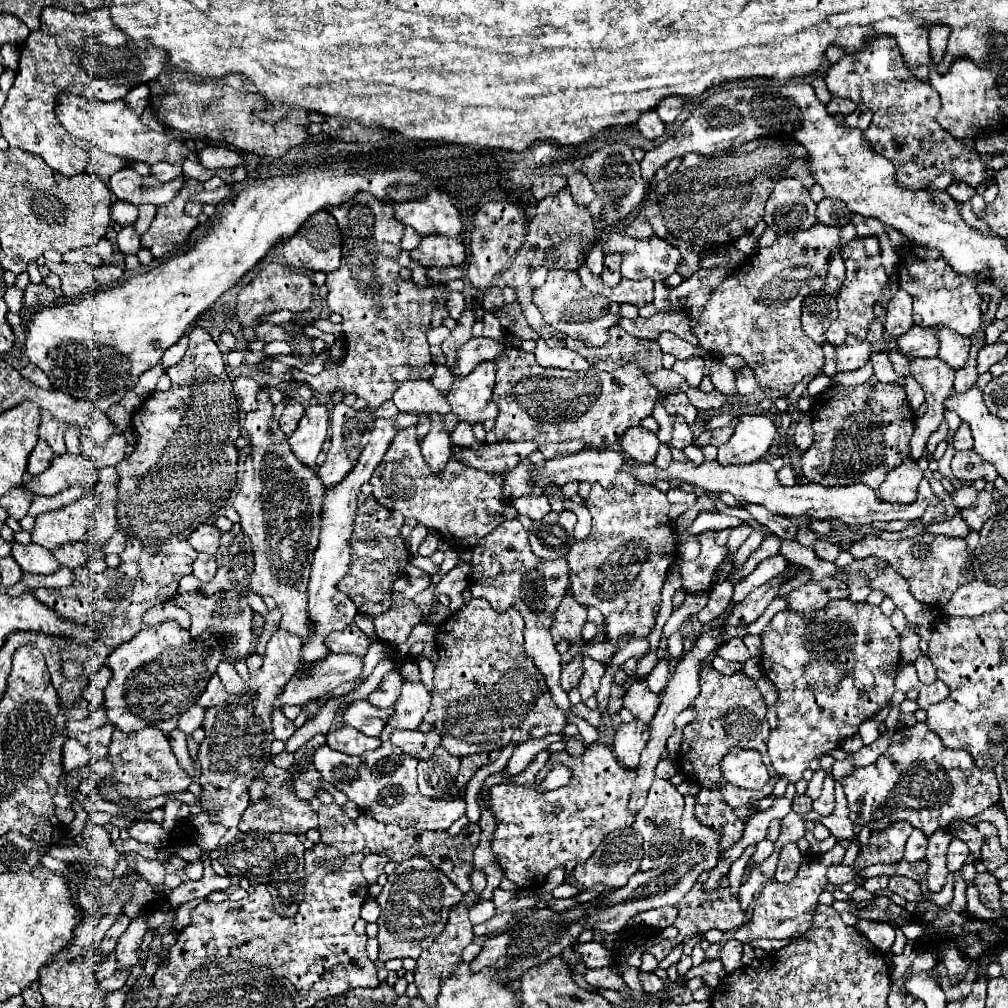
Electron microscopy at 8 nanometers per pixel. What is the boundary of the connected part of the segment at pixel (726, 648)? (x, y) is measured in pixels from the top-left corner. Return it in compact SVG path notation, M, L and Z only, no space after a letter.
M733 638L727 644L719 646L717 654L727 662L739 662L739 664L747 662L747 658L749 658L749 650L747 650L747 646L743 644L741 638Z

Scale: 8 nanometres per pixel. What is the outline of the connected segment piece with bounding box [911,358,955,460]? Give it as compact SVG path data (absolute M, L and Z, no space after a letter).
M915 358L911 360L911 376L925 390L927 398L927 412L915 420L915 432L911 436L911 458L919 460L925 452L927 438L943 420L943 402L953 388L955 370L949 368L941 358Z

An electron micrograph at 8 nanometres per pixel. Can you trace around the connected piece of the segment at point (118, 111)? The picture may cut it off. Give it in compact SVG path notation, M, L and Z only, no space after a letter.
M61 94L57 104L57 118L65 130L69 130L77 138L93 142L93 146L101 152L117 154L131 162L145 162L145 164L157 164L157 162L181 164L183 160L181 142L175 140L175 136L171 134L151 130L123 100L87 102L85 98L73 94Z

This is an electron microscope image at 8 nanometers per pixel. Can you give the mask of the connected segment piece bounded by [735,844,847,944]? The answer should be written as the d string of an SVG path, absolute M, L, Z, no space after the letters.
M835 844L829 852L823 856L805 856L801 862L801 868L793 882L779 884L779 882L765 882L761 894L755 898L751 920L745 922L737 932L735 938L743 944L757 940L757 938L789 938L789 936L805 936L811 930L813 914L817 908L817 898L827 886L827 868L831 864L841 864L843 854L847 852L845 846Z

